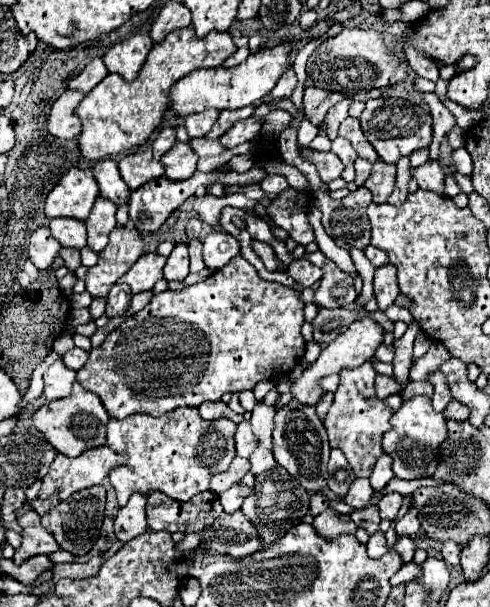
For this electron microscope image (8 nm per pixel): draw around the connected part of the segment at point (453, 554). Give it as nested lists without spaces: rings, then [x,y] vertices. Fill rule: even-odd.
[[[446,541],[444,545],[442,545],[442,557],[446,559],[446,563],[450,565],[450,567],[460,567],[460,547],[456,545],[456,543],[452,543],[452,541]]]

